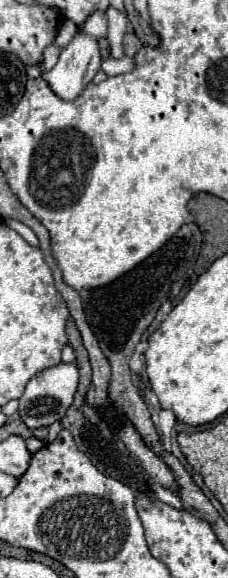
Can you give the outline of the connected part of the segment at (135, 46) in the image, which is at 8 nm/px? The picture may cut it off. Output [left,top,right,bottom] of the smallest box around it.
[123,32,141,56]

